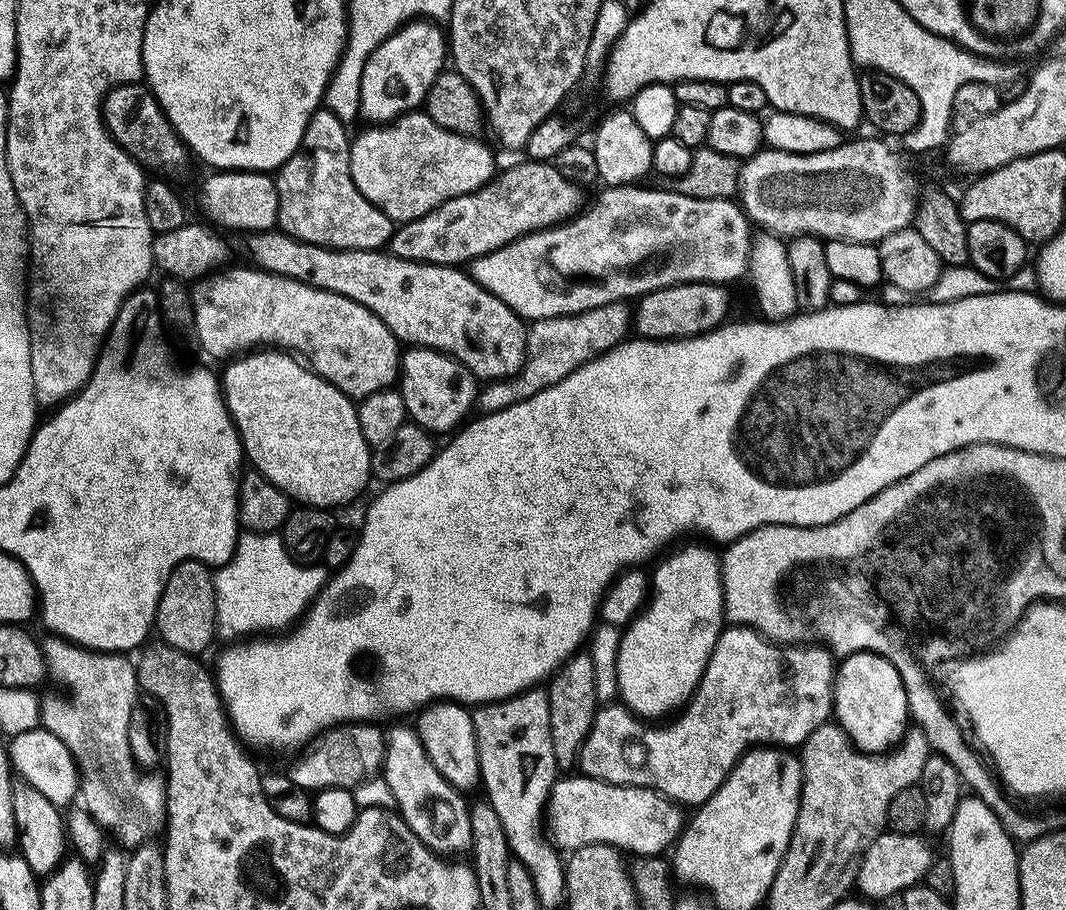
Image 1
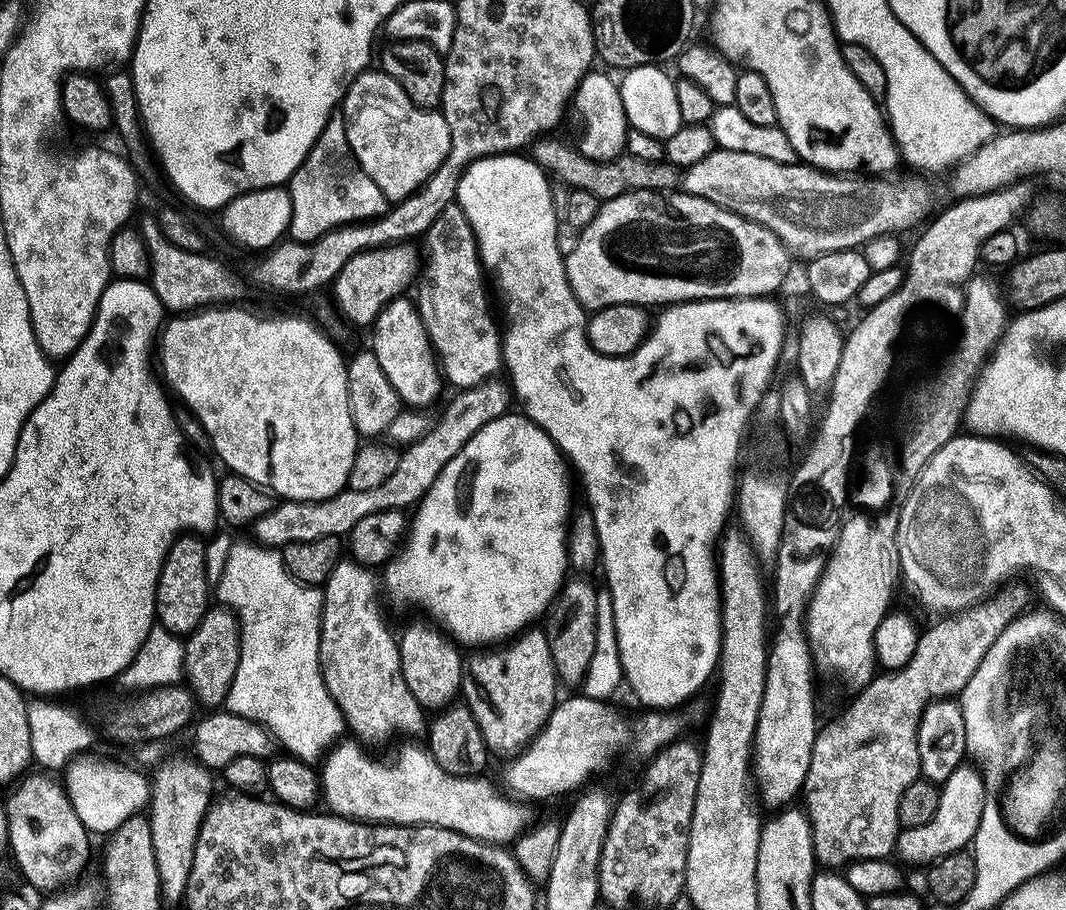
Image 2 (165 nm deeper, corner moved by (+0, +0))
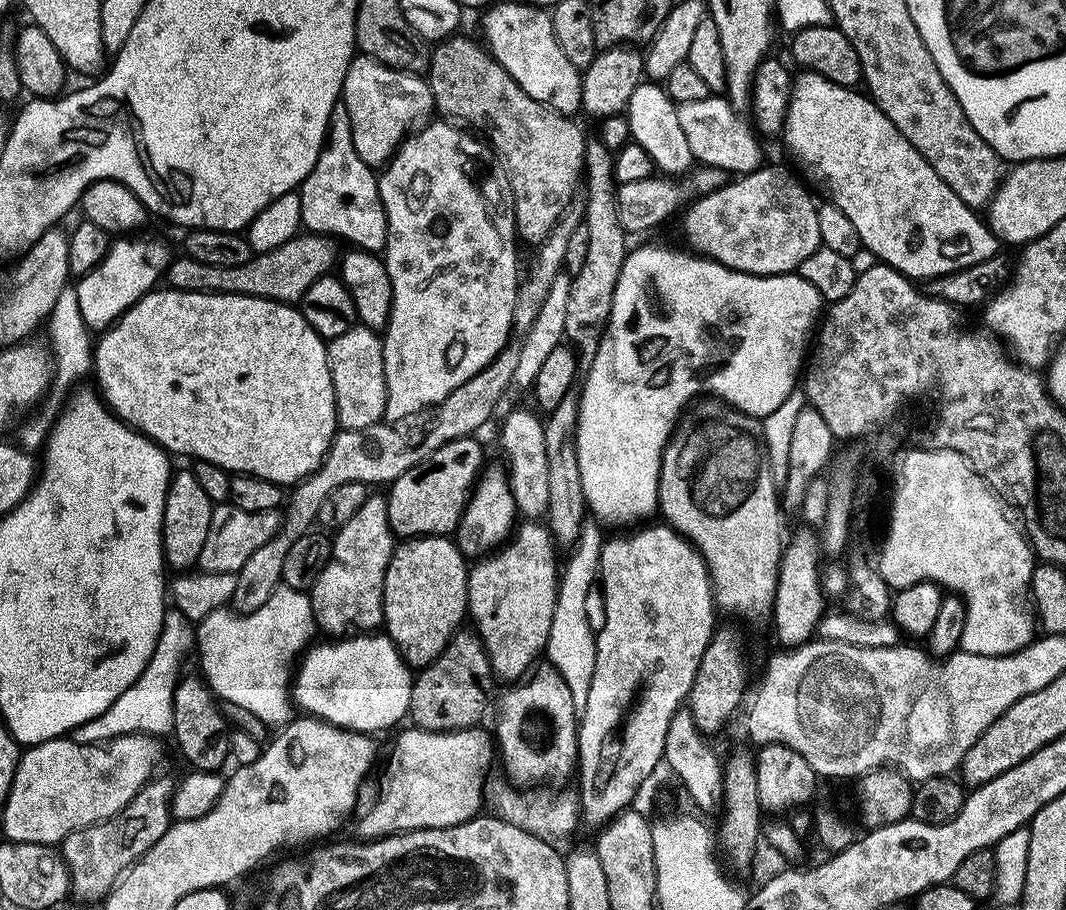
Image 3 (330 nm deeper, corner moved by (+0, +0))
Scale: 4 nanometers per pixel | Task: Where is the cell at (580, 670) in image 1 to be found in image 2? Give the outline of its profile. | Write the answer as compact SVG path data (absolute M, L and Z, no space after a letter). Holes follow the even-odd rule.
M576 576L569 579L556 598L546 620L545 632L550 642L556 676L565 686L581 687L588 676L590 663L597 649L597 610L599 589L586 581L589 579Z

